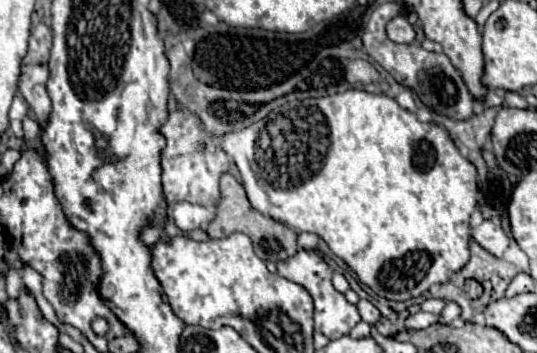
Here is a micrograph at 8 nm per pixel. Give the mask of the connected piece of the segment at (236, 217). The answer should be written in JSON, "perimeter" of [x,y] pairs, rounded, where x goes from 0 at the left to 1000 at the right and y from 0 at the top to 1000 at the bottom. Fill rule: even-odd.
{"perimeter":[[[417,490],[410,501],[410,535],[413,535],[413,564],[402,586],[402,615],[399,626],[387,637],[387,666],[391,671],[425,671],[439,654],[462,666],[473,688],[473,711],[480,717],[480,728],[488,728],[492,739],[525,739],[533,728],[544,728],[551,717],[551,660],[536,643],[536,637],[525,637],[503,615],[492,615],[484,598],[477,598],[462,558],[458,558],[458,541],[454,530],[436,507],[436,496],[428,490]]]}

